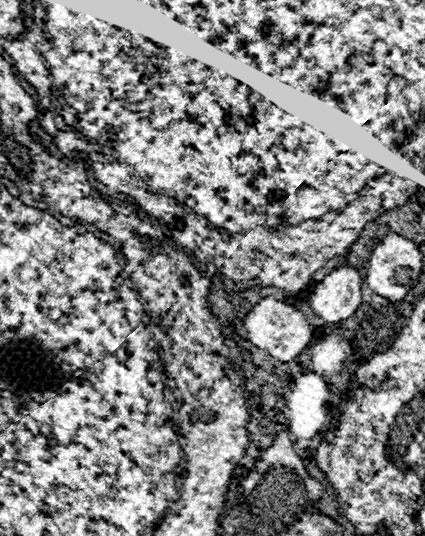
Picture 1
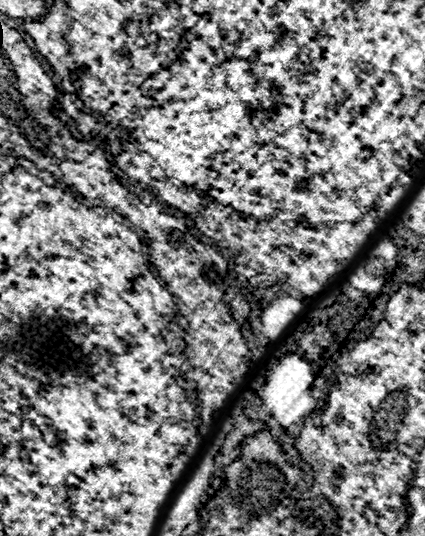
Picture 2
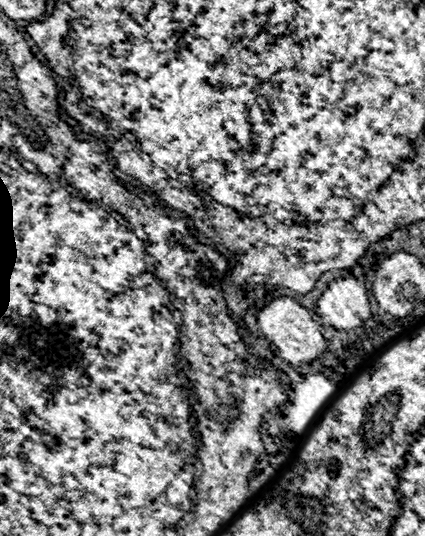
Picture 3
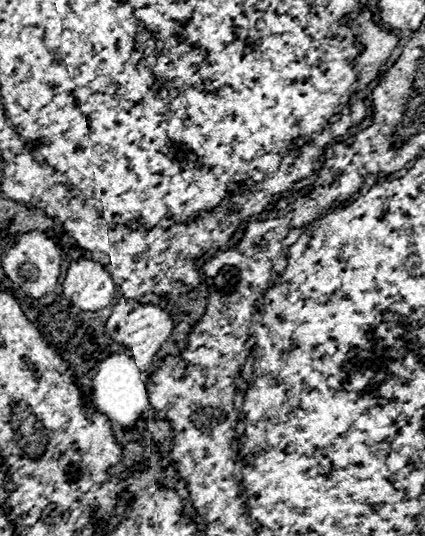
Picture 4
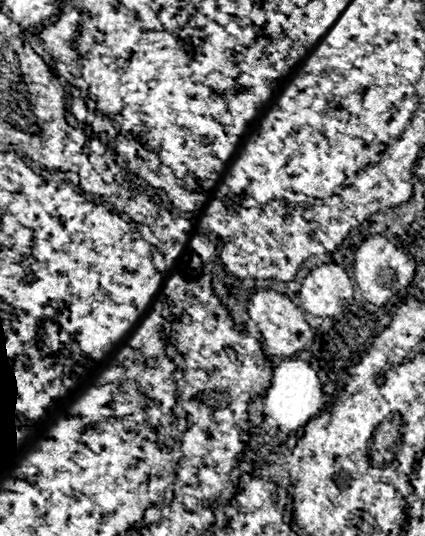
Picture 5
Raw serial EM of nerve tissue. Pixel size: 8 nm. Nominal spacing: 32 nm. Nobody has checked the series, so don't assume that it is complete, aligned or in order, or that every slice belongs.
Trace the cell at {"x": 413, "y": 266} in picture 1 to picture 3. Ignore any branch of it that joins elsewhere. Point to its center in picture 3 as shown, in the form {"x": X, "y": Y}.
{"x": 401, "y": 283}

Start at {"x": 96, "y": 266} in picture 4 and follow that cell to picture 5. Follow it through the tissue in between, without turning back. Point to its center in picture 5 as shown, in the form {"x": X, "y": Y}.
{"x": 327, "y": 290}

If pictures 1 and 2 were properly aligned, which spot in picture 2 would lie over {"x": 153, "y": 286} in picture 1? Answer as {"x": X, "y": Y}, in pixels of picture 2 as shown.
{"x": 178, "y": 279}

